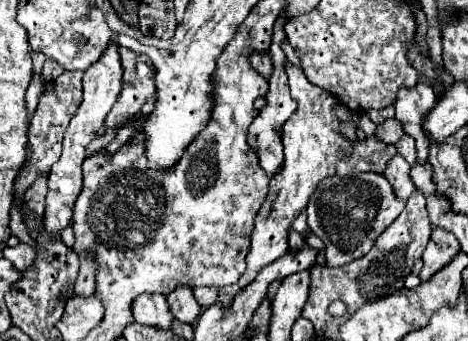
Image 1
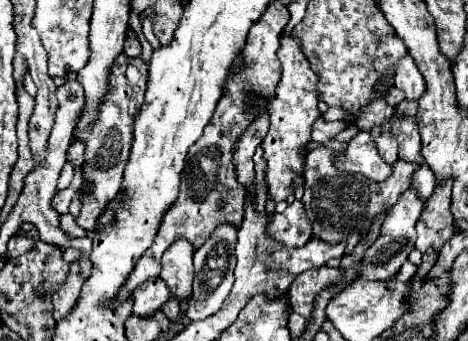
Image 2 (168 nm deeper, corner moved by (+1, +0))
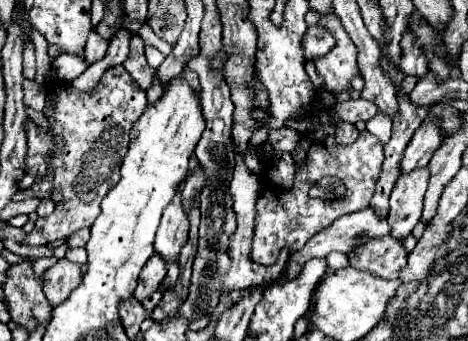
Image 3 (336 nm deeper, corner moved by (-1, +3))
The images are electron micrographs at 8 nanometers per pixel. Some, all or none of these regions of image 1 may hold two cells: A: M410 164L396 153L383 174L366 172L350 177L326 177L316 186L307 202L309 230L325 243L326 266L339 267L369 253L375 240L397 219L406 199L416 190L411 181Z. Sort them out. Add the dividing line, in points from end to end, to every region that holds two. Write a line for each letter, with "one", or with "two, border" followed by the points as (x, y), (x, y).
A: two, border (383, 174), (393, 191), (405, 200)

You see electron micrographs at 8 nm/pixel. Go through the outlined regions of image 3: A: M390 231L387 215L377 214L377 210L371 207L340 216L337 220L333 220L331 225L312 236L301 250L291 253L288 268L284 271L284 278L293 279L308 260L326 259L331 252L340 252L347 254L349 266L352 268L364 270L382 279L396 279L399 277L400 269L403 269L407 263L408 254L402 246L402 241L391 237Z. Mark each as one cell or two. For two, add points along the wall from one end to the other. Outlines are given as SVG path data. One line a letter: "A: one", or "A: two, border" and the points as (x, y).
A: two, border (389, 235), (372, 238), (367, 242), (359, 244), (351, 252), (346, 253)

